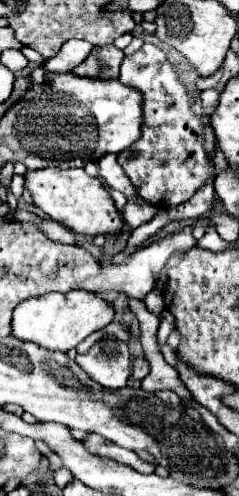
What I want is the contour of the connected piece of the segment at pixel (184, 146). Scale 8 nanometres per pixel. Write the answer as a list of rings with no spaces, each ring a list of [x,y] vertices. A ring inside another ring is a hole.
[[[143,44],[139,52],[133,56],[127,56],[121,64],[121,84],[133,86],[143,94],[143,112],[145,112],[145,124],[143,124],[143,136],[133,144],[129,150],[119,154],[119,164],[123,166],[125,174],[137,188],[137,194],[145,198],[147,202],[155,206],[177,206],[181,202],[187,202],[209,178],[209,174],[215,174],[215,164],[207,160],[203,150],[203,124],[201,118],[195,114],[193,104],[189,102],[185,86],[177,80],[177,74],[169,60],[165,58],[163,50],[159,50],[153,44]],[[137,150],[137,156],[131,156],[131,152]]]

